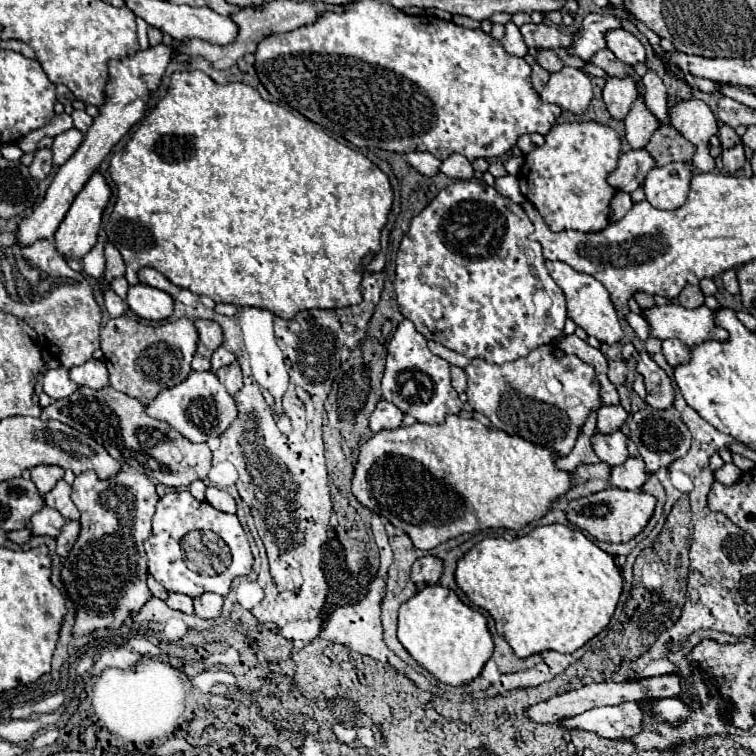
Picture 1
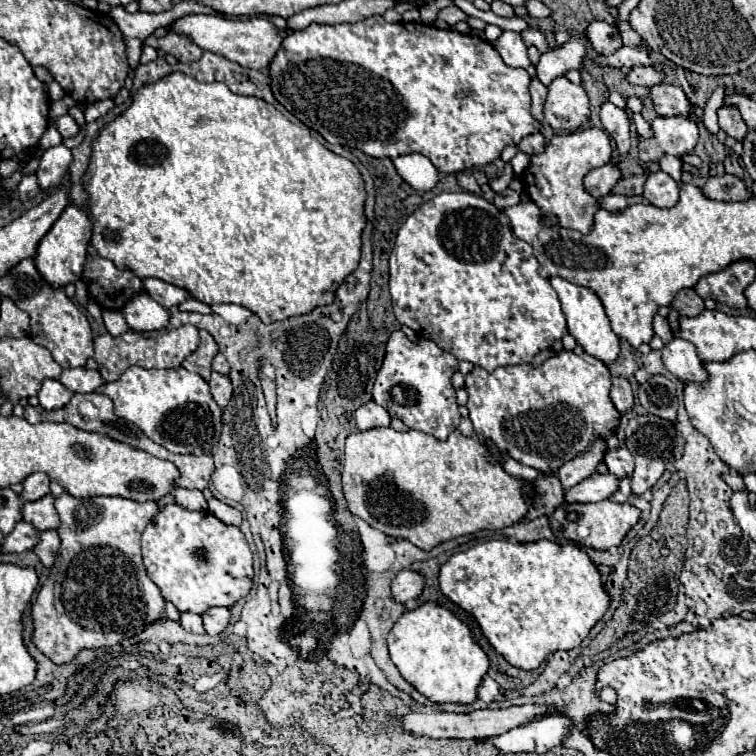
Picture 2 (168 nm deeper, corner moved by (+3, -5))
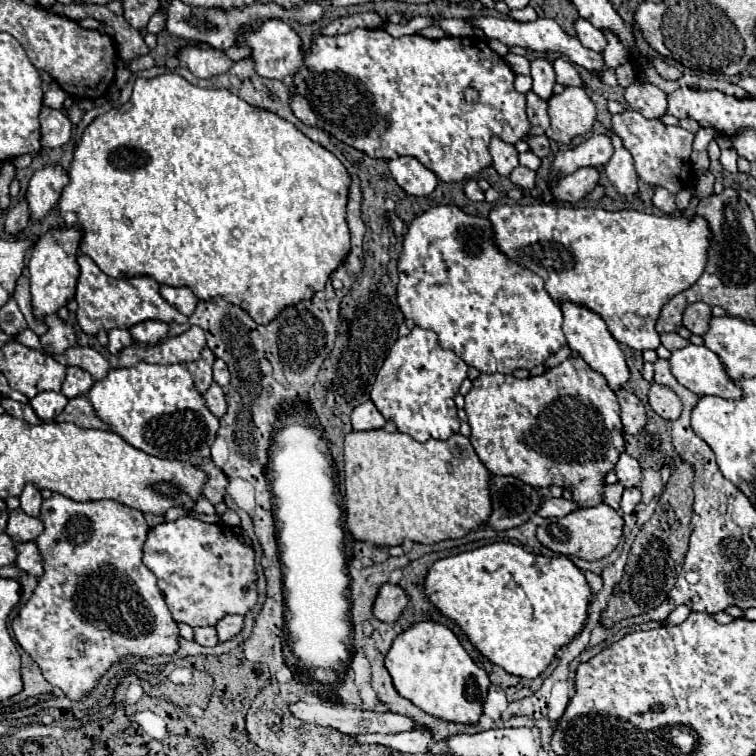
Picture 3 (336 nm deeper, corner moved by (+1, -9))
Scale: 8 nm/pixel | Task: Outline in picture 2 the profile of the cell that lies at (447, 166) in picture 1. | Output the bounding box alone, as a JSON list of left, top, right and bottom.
[457,172,481,194]

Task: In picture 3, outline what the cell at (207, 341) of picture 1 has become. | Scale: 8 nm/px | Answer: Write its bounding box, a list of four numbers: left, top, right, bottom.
[185,348,215,394]

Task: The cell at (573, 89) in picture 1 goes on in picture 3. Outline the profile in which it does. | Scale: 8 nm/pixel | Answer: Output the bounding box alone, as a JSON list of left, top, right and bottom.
[547,88,595,144]

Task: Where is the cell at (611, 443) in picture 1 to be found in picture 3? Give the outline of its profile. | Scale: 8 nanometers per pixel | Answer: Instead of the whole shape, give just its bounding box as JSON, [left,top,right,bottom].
[615,452,641,488]

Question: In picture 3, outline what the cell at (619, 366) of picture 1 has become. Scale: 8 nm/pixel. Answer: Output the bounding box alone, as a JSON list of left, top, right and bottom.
[617,390,647,434]

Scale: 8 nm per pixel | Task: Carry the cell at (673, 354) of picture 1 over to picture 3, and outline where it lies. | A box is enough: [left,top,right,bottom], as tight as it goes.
[669,344,743,400]

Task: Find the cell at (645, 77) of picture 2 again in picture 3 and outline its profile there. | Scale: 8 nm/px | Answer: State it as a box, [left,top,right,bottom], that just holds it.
[653,56,683,80]

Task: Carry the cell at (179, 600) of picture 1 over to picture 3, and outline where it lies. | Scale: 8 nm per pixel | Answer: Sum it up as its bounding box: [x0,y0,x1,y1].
[195,626,219,646]

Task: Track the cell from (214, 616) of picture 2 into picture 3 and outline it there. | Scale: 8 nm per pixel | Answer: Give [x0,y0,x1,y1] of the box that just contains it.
[215,616,243,642]

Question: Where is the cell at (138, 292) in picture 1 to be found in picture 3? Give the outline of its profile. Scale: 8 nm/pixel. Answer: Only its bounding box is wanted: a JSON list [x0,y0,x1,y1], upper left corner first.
[129,320,169,344]

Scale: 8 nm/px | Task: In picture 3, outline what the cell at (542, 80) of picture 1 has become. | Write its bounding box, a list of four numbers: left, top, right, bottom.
[525,92,549,136]

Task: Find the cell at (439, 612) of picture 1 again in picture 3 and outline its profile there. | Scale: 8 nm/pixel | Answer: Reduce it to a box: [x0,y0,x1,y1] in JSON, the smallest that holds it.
[385,622,489,724]

